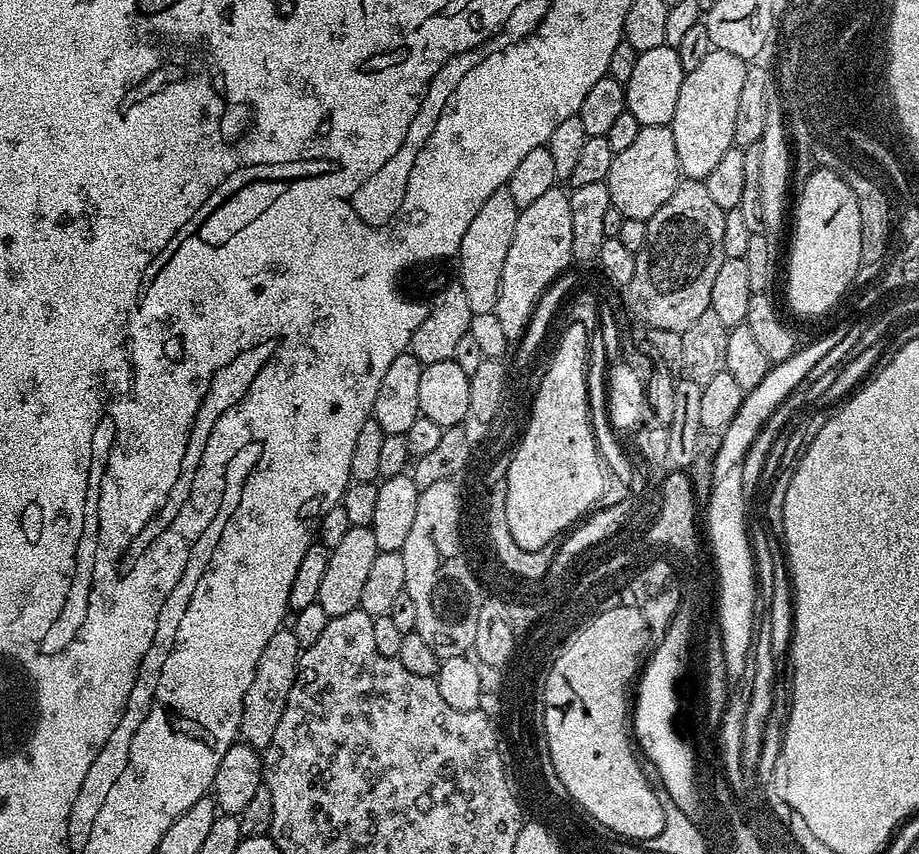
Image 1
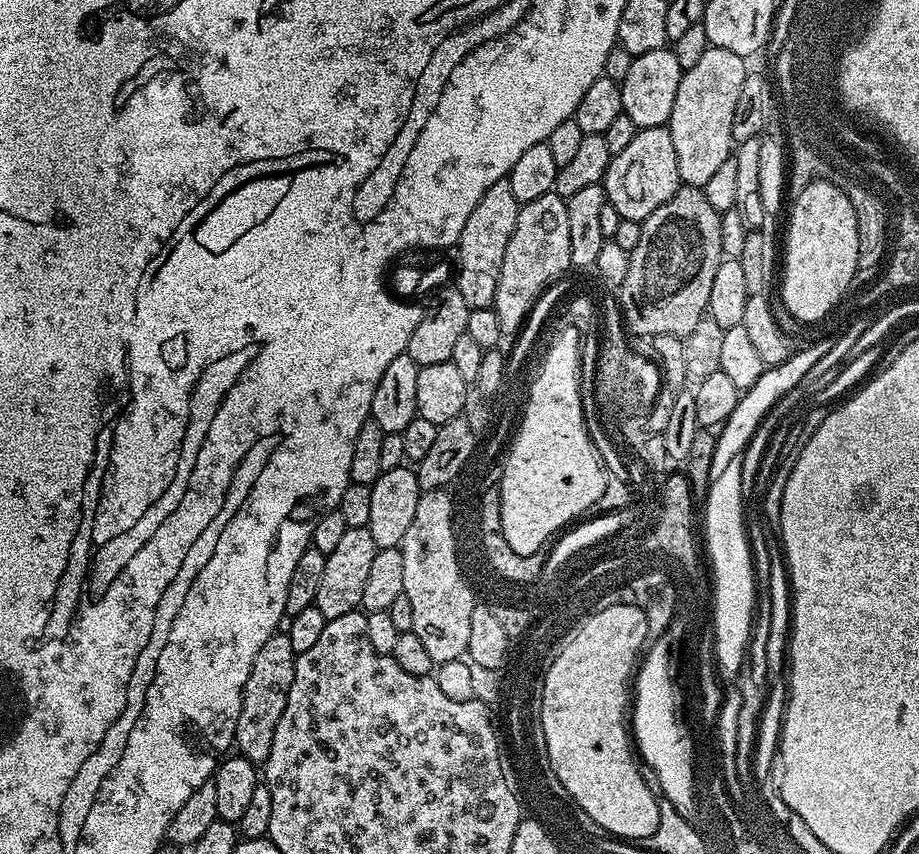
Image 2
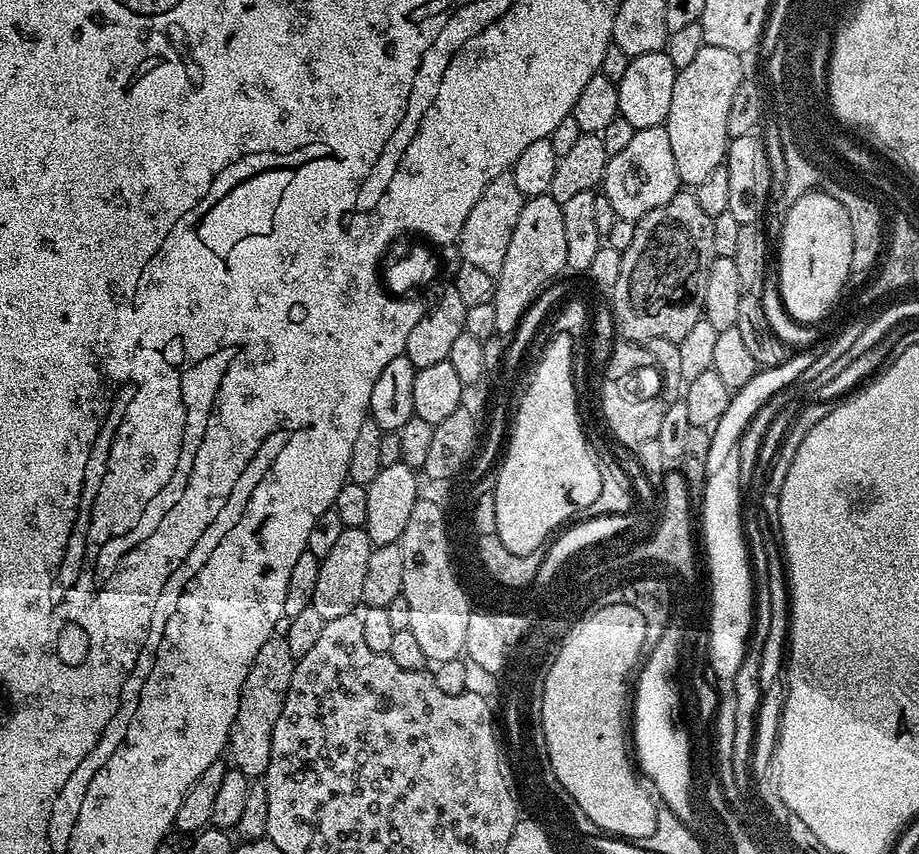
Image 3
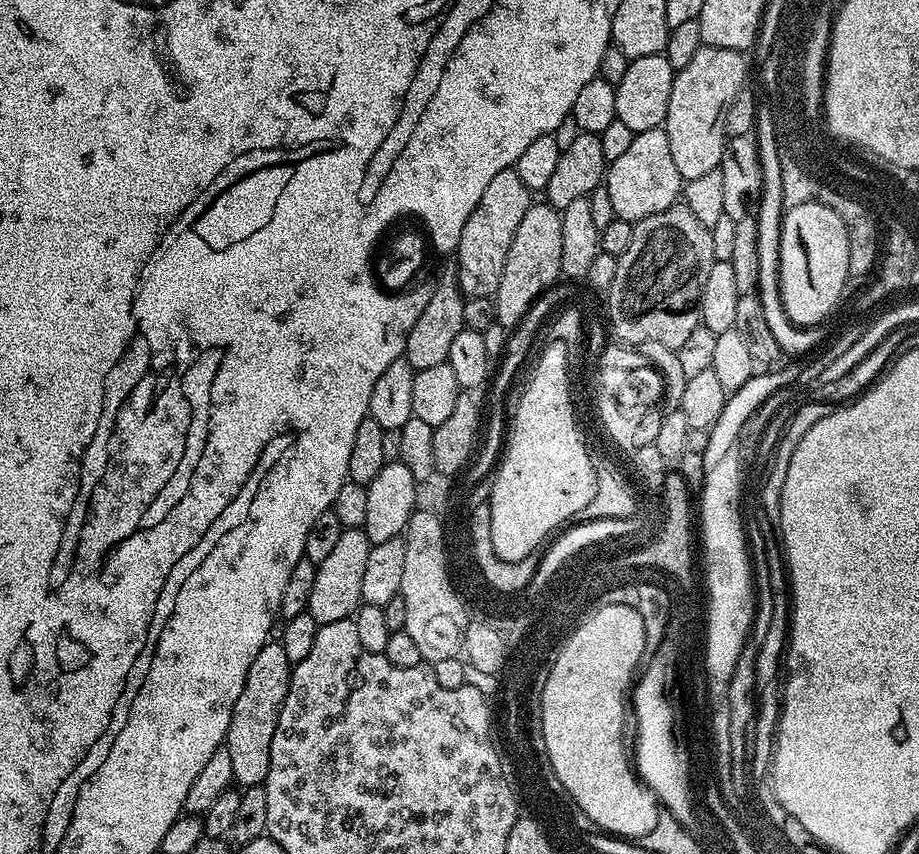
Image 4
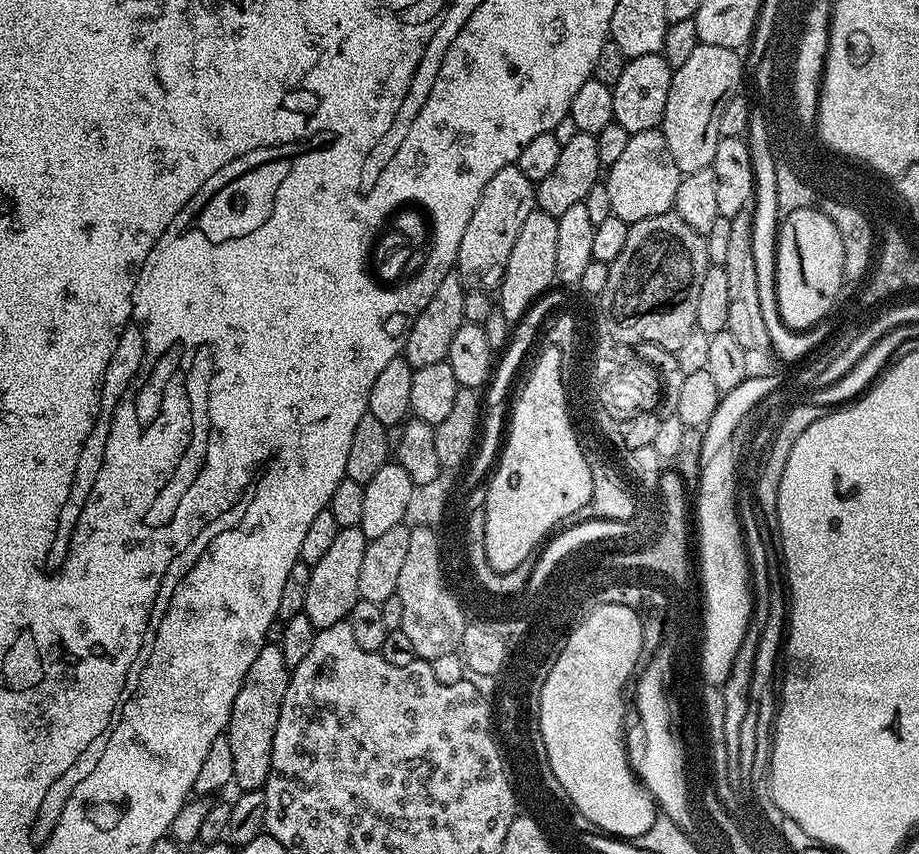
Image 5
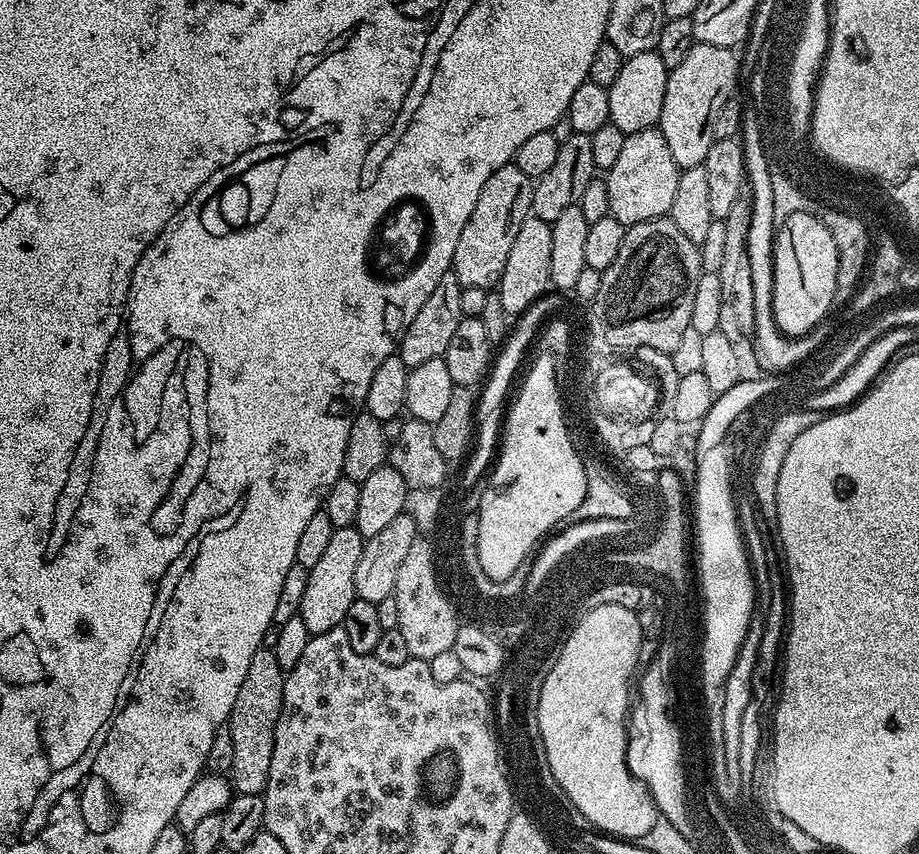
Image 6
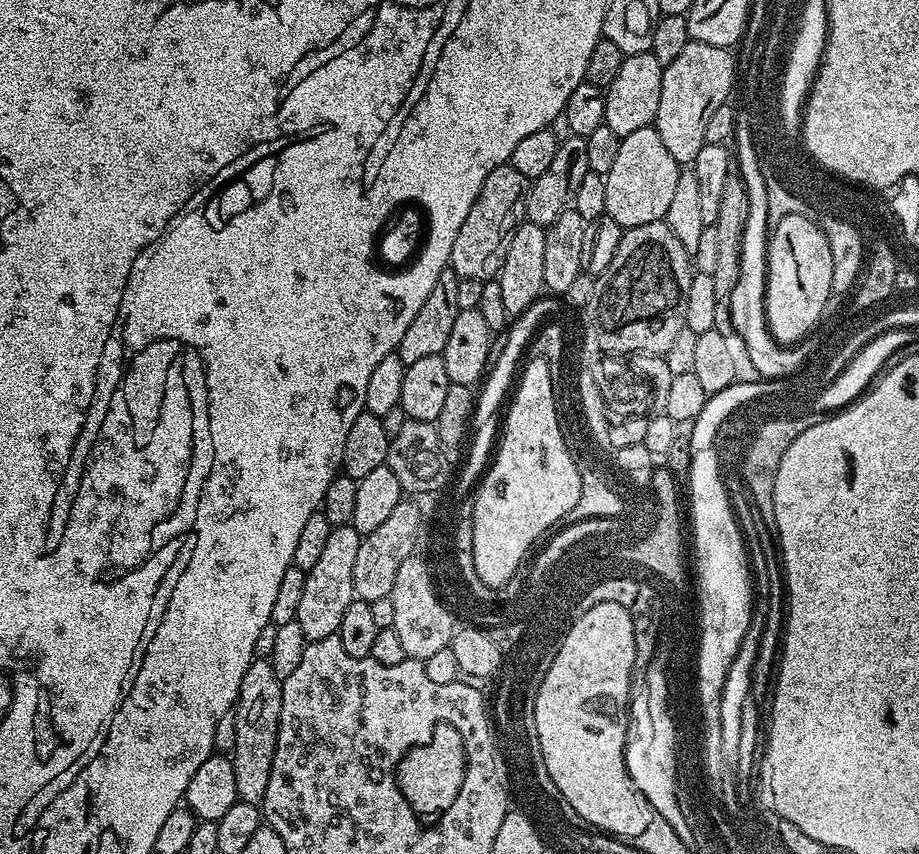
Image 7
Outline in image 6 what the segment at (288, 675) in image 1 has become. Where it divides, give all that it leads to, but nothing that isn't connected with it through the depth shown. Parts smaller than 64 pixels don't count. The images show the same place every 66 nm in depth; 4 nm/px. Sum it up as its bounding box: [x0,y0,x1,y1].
[226,647,286,795]

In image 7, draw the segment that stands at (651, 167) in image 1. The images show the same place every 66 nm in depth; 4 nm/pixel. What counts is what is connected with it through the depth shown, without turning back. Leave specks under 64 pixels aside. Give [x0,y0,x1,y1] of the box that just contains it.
[603,127,682,230]

